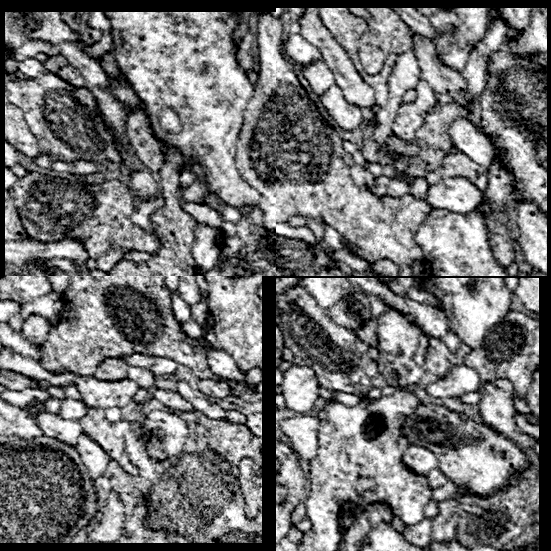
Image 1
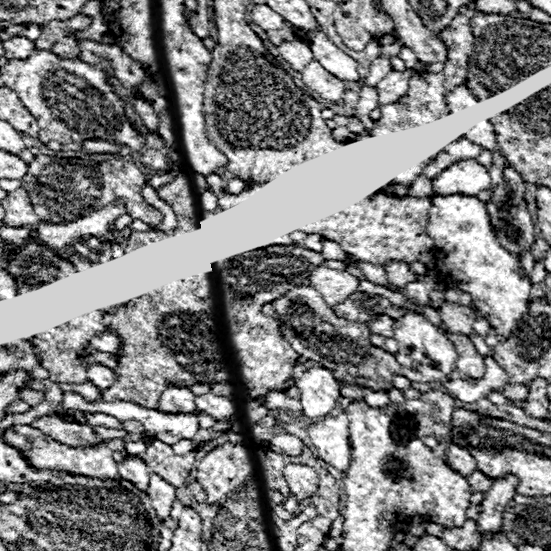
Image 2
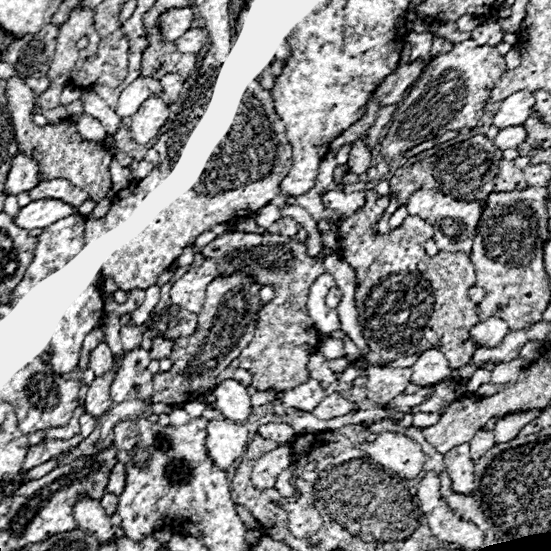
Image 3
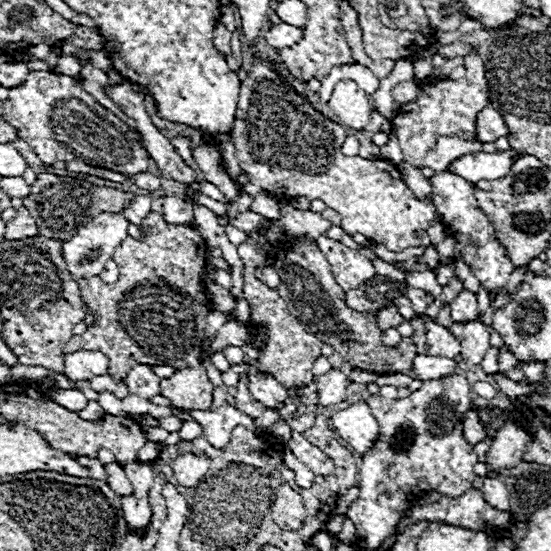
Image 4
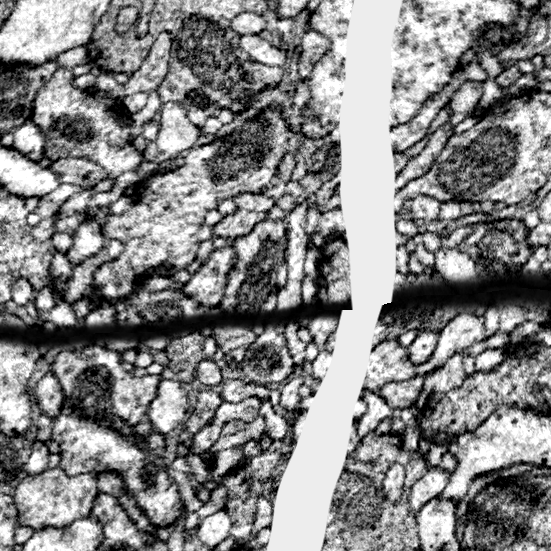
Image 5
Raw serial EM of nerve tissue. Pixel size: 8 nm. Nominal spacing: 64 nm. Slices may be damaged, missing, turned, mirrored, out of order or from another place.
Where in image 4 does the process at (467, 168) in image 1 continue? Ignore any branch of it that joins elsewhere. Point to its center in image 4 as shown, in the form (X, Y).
(450, 150)

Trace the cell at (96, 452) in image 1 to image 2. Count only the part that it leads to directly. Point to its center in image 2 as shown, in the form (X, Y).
(162, 495)

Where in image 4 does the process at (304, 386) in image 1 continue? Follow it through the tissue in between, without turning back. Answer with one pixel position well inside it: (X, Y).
(332, 389)

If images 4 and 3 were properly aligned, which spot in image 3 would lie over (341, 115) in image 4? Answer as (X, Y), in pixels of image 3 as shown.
(157, 133)

